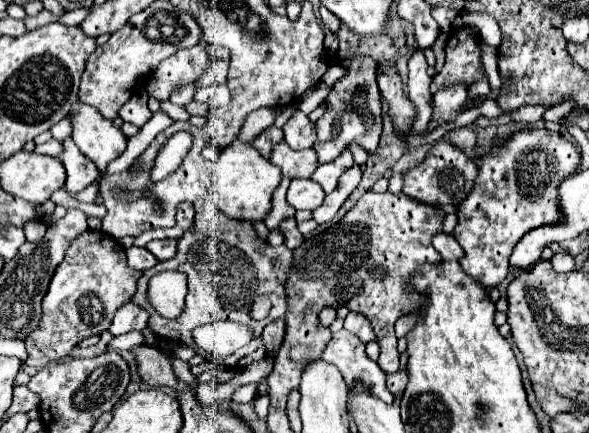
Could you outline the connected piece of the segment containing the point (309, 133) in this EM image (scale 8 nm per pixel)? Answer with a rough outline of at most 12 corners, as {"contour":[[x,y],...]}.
{"contour":[[296,110],[284,124],[284,140],[294,150],[312,148],[314,122]]}

